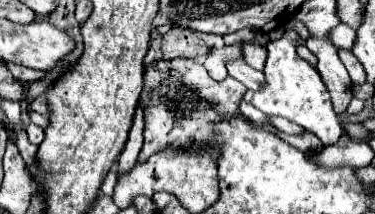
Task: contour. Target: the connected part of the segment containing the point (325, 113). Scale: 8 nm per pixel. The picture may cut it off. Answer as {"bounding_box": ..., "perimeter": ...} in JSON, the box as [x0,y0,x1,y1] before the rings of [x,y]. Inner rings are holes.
{"bounding_box":[244,30,342,146],"perimeter":[[[286,30],[282,38],[272,40],[268,44],[268,60],[266,60],[266,86],[262,90],[246,90],[244,100],[258,110],[262,110],[268,116],[284,116],[300,126],[304,126],[308,132],[316,134],[324,146],[334,144],[340,134],[342,126],[338,120],[338,114],[332,108],[330,94],[326,90],[326,84],[320,76],[320,72],[310,66],[304,58],[298,56],[296,46],[300,42],[300,34],[296,30]]]}

